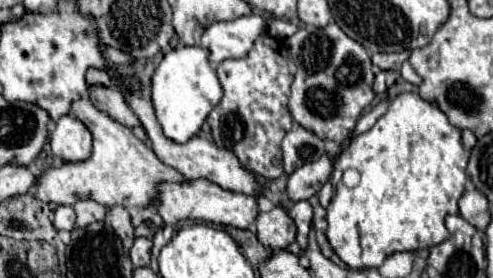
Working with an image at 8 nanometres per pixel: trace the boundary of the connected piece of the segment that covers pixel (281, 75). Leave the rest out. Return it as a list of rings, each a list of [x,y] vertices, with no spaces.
[[[262,34],[254,42],[248,56],[222,62],[216,68],[216,74],[224,88],[224,96],[208,116],[214,144],[234,152],[246,170],[268,180],[280,178],[284,174],[280,142],[294,124],[288,112],[288,98],[296,64],[292,62],[286,44],[268,34]]]

